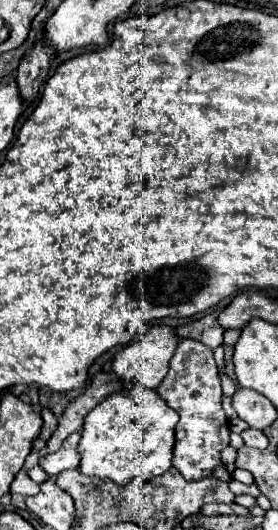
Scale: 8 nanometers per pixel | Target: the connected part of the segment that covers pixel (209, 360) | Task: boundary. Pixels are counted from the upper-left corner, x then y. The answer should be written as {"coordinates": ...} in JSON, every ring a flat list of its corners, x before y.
{"coordinates":[[192,338,180,340,170,360,170,370,156,392,180,416,176,424,176,446,172,458,174,468,190,482,212,478,214,470,222,464,220,452,230,444,230,426,222,410,222,386,212,350]]}

